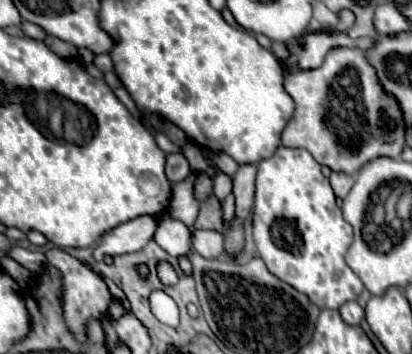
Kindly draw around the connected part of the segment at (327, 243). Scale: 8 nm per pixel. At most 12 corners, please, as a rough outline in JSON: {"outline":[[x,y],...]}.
{"outline":[[308,150],[258,164],[254,244],[320,308],[356,300],[352,226]]}

